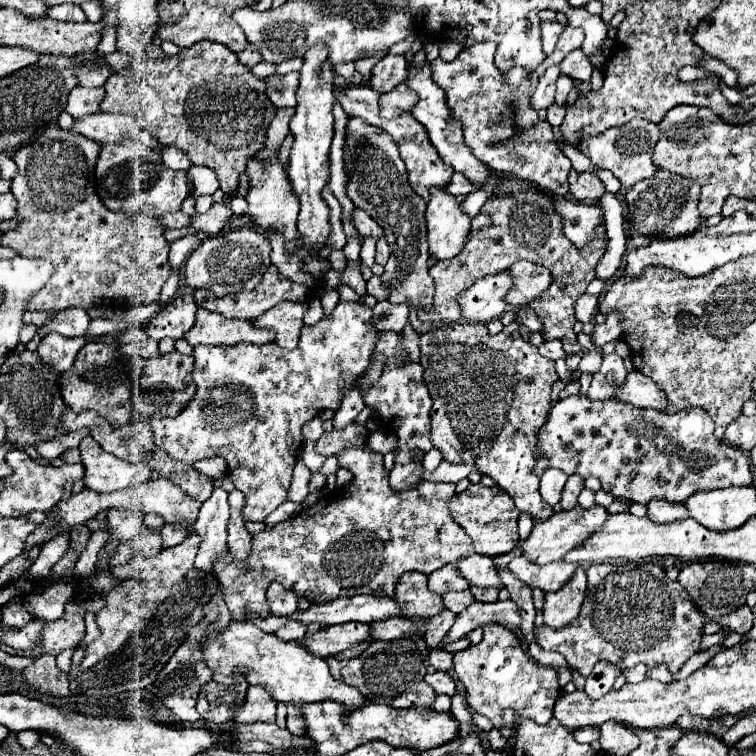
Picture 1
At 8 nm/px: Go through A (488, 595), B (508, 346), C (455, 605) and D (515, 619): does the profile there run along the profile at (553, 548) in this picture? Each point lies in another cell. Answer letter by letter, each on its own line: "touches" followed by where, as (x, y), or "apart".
A: apart
B: touches (544, 520)
C: apart
D: apart

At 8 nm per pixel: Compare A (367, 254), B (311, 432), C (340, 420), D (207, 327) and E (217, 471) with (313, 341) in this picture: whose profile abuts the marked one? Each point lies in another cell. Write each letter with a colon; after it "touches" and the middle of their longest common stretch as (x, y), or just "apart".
A: apart
B: touches (305, 424)
C: touches (340, 404)
D: touches (234, 344)
E: touches (215, 456)

